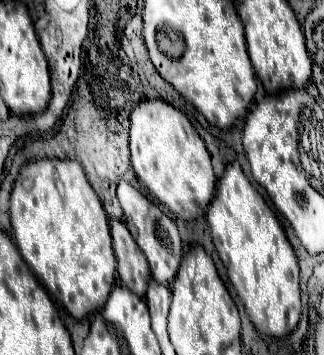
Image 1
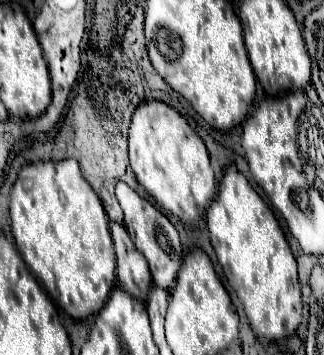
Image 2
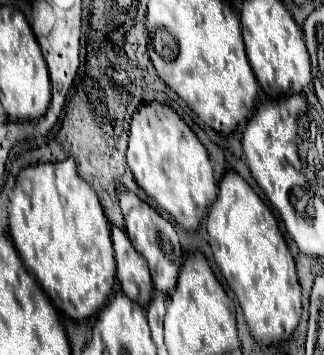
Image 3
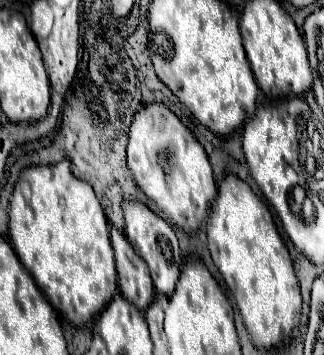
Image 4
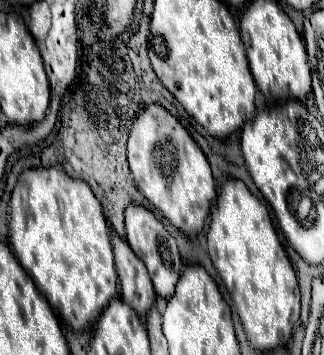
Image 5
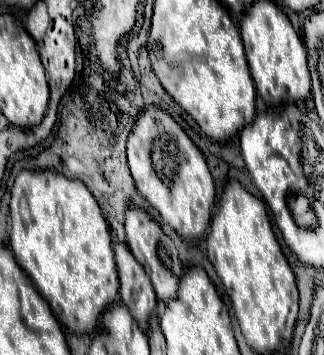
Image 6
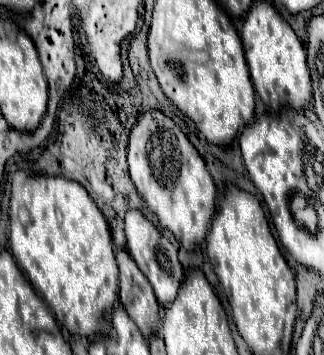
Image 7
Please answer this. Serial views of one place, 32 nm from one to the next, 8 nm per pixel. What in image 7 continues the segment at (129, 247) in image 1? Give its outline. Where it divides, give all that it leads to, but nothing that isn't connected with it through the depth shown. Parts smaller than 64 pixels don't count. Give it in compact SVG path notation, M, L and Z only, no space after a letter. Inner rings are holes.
M116 246L116 262L120 268L120 302L132 316L140 332L148 338L152 332L160 330L158 300L148 280L144 280L142 270L136 266L134 258L126 248Z

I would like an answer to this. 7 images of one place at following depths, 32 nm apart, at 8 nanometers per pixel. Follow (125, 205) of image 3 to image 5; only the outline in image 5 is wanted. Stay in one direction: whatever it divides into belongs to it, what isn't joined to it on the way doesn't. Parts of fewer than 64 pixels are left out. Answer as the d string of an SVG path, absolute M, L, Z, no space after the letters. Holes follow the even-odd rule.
M130 204L130 206L126 206L126 240L128 240L130 248L134 250L134 254L146 264L150 278L154 282L156 294L170 298L184 264L182 264L182 258L178 252L176 238L168 232L164 222L158 220L148 208L144 208L140 204Z

